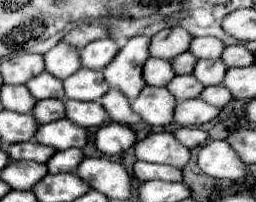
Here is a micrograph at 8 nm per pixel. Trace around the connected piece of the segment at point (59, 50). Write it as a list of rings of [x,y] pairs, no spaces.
[[[60,41],[44,55],[44,65],[46,71],[58,79],[66,79],[82,67],[78,49],[72,49],[72,45],[64,45],[64,41]]]

